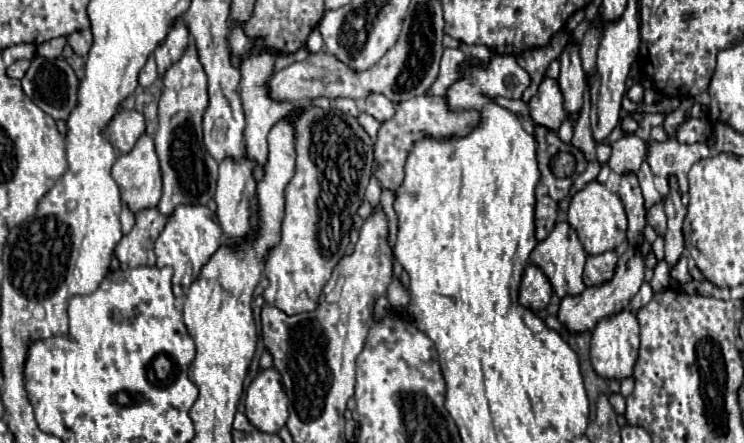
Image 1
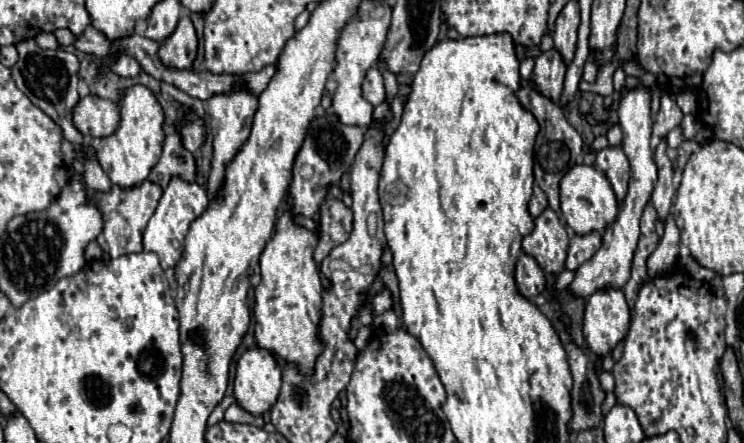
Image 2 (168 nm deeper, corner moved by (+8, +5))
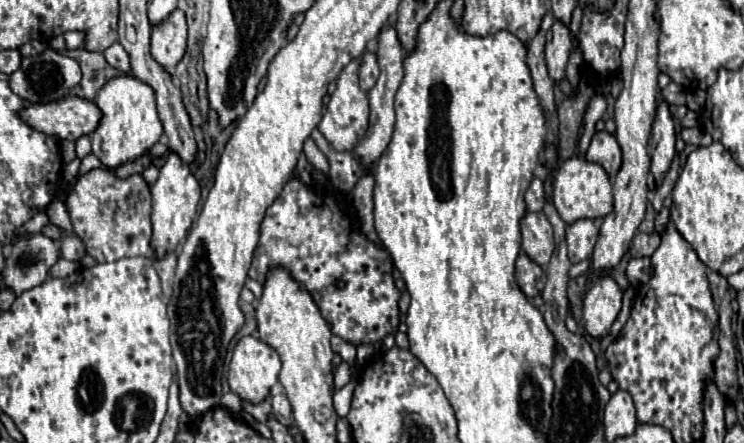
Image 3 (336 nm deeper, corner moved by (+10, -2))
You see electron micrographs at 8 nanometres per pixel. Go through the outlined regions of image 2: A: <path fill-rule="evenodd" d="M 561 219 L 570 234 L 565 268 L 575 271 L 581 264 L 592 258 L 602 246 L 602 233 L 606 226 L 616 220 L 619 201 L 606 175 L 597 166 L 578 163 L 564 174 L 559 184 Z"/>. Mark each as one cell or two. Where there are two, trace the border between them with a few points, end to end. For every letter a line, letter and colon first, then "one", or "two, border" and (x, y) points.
A: two, border (601, 233), (594, 229), (588, 233), (572, 234)

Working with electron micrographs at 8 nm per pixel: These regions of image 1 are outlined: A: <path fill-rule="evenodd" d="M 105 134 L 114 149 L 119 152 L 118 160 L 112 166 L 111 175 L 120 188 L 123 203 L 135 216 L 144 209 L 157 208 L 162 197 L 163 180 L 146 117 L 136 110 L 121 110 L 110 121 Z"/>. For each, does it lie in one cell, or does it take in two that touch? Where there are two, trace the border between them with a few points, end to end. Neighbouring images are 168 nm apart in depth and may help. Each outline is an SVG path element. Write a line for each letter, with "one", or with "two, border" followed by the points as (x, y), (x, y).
A: two, border (148, 133), (144, 133), (126, 154), (119, 154)

